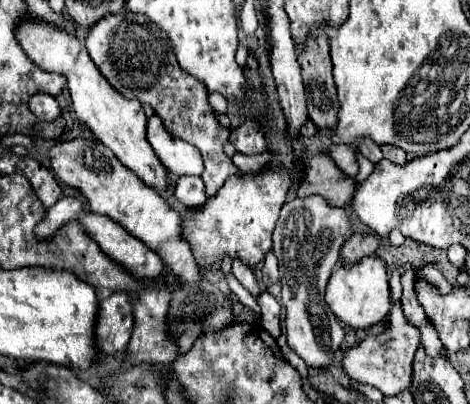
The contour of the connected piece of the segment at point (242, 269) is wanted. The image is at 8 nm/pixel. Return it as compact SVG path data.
M234 261L234 263L232 263L232 273L234 273L234 277L236 277L254 297L258 297L260 285L258 285L254 273L252 273L250 269L246 269L246 265L242 265L240 261Z

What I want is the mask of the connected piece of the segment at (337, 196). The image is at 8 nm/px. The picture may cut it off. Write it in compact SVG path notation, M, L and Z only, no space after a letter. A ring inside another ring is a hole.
M310 153L304 157L306 175L298 187L300 197L318 193L330 201L330 205L344 207L352 201L358 181L346 175L338 165L324 153Z

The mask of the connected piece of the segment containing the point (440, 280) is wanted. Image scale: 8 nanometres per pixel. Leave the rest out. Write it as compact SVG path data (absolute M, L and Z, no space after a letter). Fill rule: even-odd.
M424 267L418 271L418 277L435 285L441 294L447 294L452 291L452 285L446 280L444 275L434 267Z

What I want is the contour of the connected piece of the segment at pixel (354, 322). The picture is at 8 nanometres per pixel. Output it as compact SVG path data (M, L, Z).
M362 257L350 269L338 265L328 281L326 289L326 303L332 313L352 329L368 329L382 319L386 319L392 303L390 303L390 285L388 285L388 267L386 263L376 257Z

